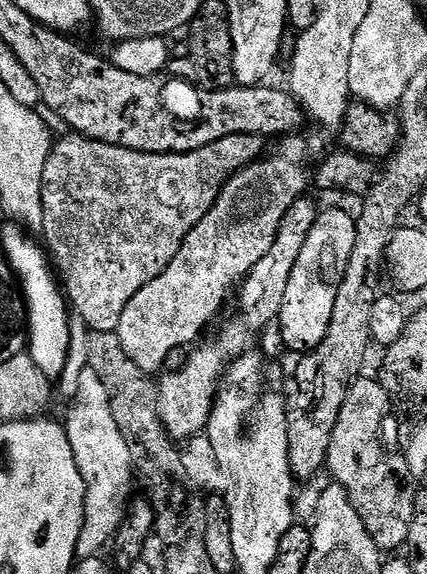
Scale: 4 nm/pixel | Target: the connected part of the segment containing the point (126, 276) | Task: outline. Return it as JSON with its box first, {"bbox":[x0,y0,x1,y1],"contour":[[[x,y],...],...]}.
{"bbox":[41,133,266,332],"contour":[[[77,133],[59,138],[44,165],[41,234],[46,235],[49,258],[60,276],[73,314],[81,318],[90,331],[117,332],[128,301],[132,301],[148,281],[156,281],[156,277],[168,269],[188,233],[204,221],[218,200],[222,186],[249,163],[263,158],[266,143],[261,135],[233,135],[212,141],[212,145],[204,145],[204,149],[192,153],[145,155]]]}

